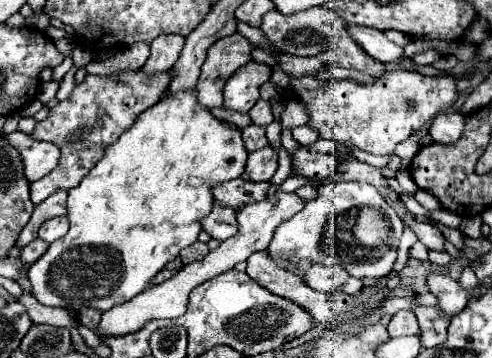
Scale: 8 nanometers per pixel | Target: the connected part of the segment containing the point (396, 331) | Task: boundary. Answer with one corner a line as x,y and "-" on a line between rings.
408,309
408,311
398,311
390,325
388,325
388,333
390,337
402,337
402,335
420,335
420,327
418,327
418,321
414,317
414,313

